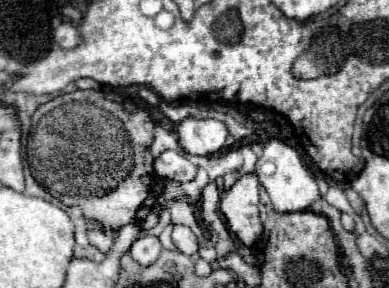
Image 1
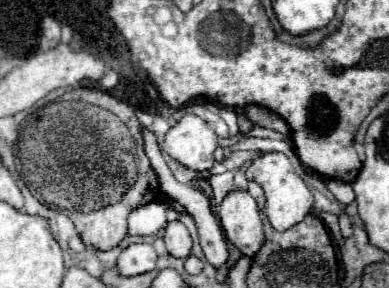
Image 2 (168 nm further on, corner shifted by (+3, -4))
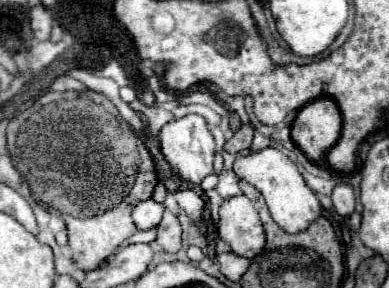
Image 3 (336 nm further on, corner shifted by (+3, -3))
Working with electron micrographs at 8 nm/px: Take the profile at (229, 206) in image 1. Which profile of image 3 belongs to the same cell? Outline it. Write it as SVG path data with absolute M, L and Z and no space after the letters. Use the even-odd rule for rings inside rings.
M236 195L222 203L218 235L232 247L232 253L248 259L254 259L264 249L264 227L246 195Z

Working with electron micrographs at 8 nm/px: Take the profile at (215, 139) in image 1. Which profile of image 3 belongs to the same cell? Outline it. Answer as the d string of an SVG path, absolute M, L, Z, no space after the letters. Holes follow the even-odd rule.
M186 115L182 119L174 119L164 125L160 131L160 149L166 157L166 161L172 165L174 173L178 173L182 179L190 183L200 183L206 175L212 173L212 161L214 161L214 137L206 125L206 119L200 115Z

